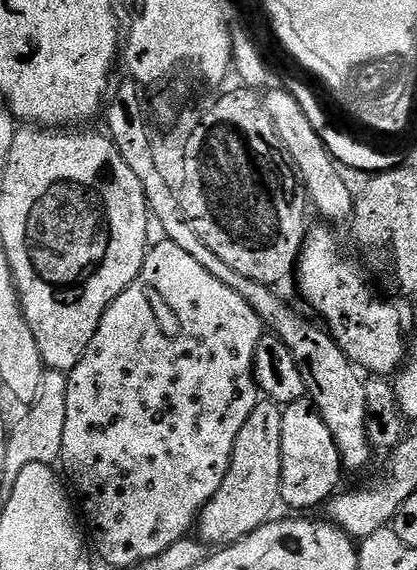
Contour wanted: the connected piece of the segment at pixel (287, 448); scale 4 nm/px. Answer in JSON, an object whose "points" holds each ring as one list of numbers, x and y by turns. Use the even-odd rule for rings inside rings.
{"points":[[306,396,284,405,281,420,281,492,279,493,282,505,292,506,295,509,292,511,295,512,311,512,314,506,321,505,323,501,324,505,340,489,339,481,343,476,345,469,333,433,329,432,328,425,322,420,311,398]]}

